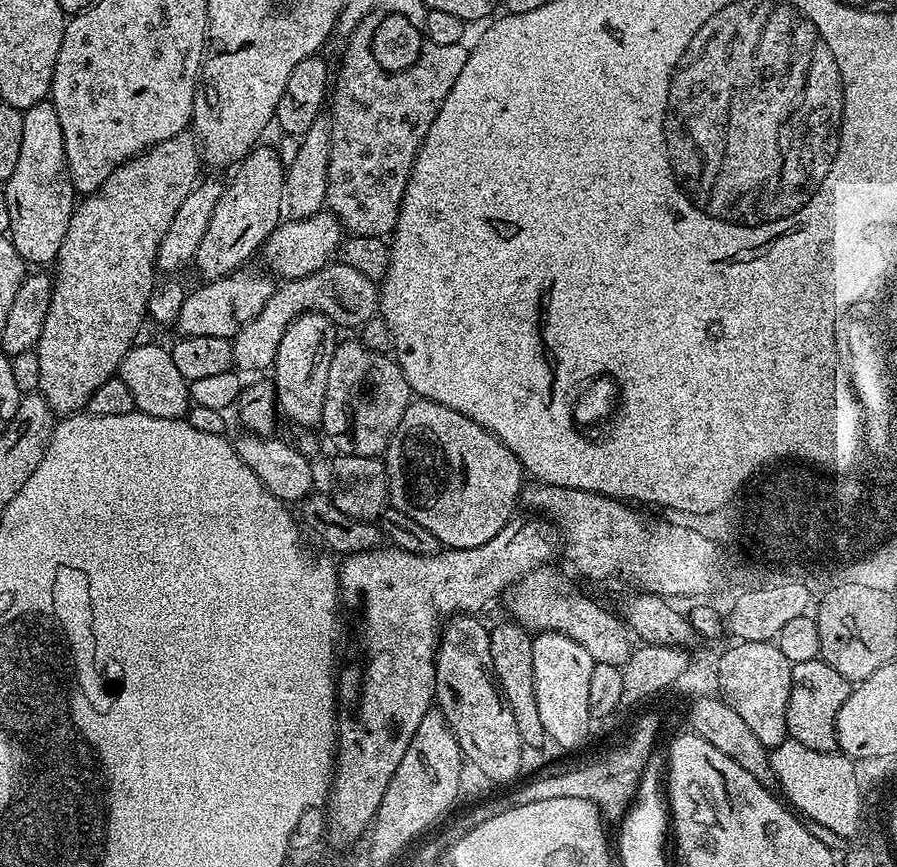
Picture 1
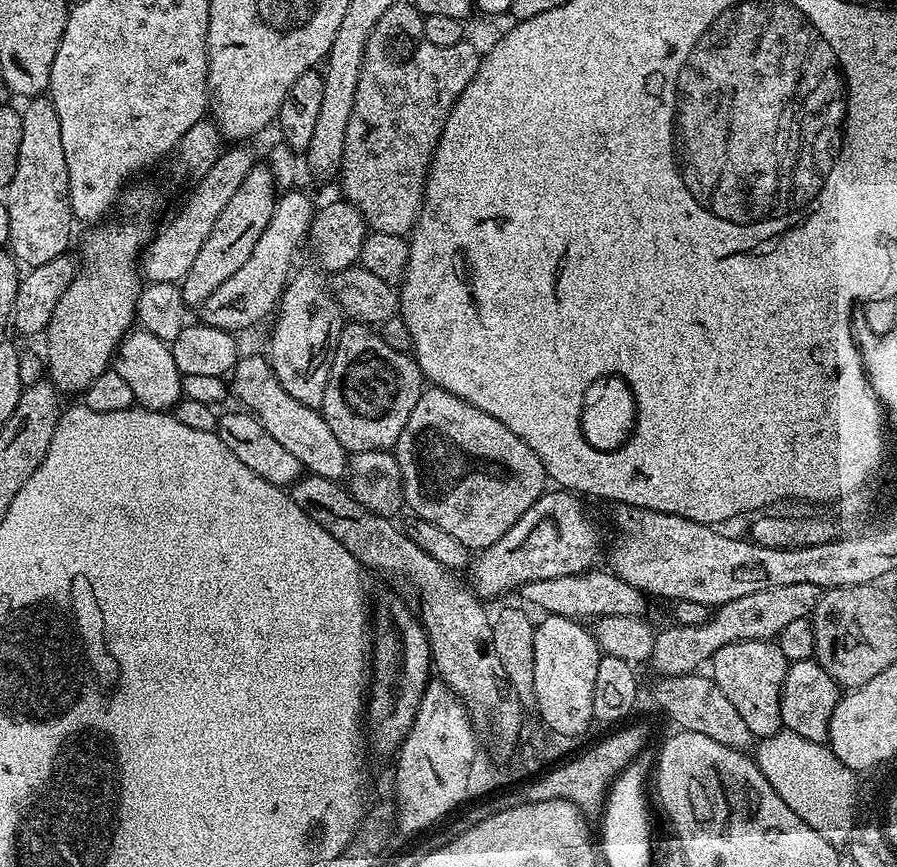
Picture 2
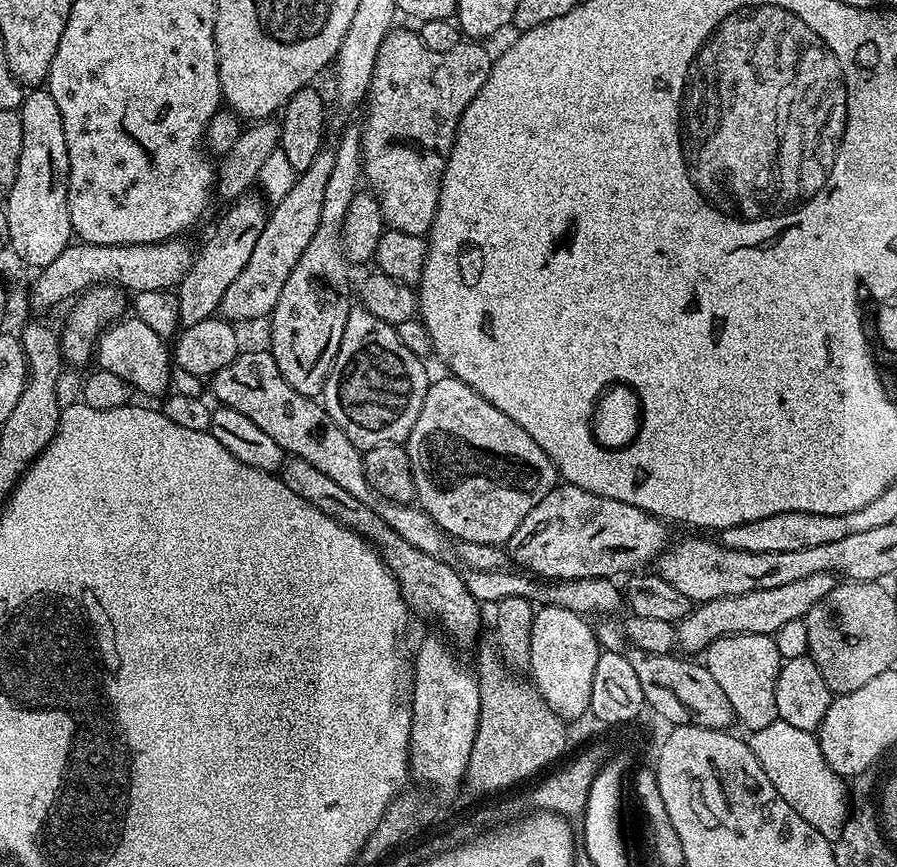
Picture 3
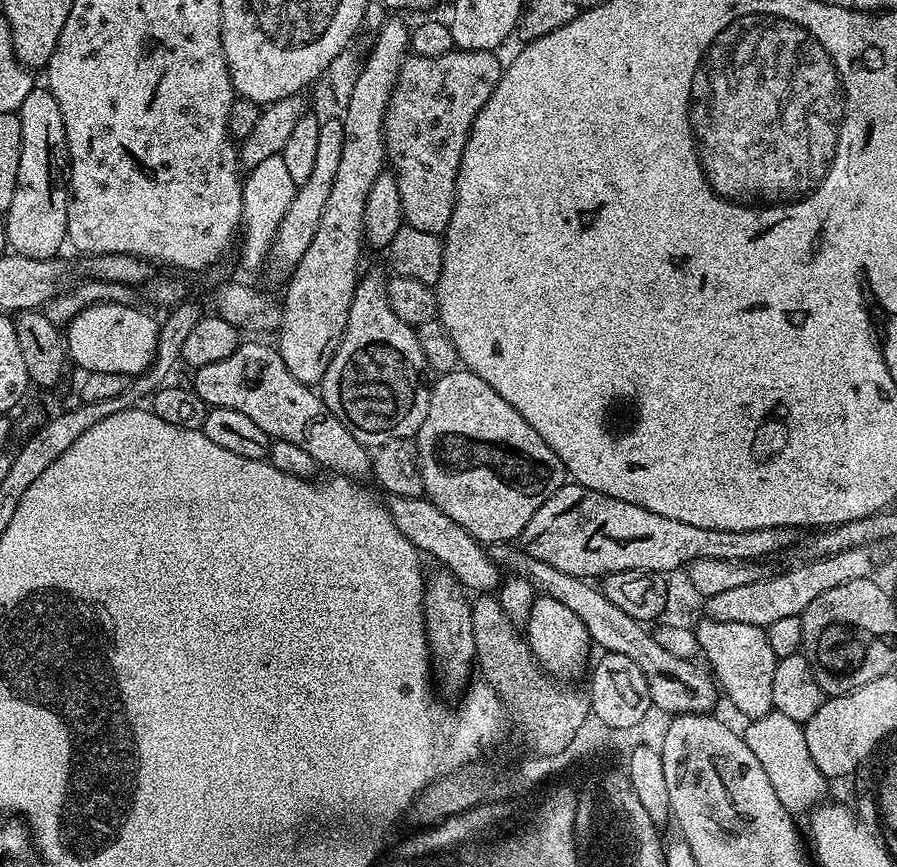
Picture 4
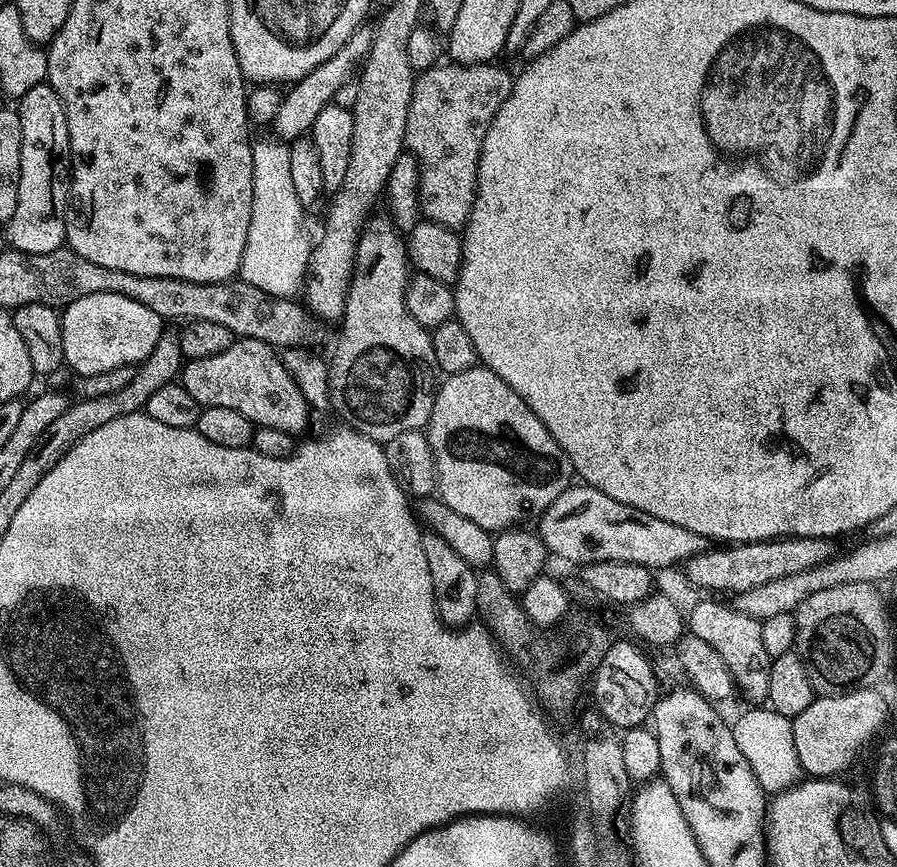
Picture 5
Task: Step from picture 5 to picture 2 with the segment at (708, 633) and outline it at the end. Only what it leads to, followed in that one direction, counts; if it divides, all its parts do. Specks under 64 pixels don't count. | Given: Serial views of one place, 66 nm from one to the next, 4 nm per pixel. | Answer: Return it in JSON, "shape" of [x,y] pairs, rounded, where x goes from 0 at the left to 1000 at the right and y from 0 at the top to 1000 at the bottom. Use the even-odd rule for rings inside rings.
{"shape":[[[833,738],[805,745],[794,755],[792,779],[794,785],[814,805],[818,819],[836,837],[839,850],[851,851],[871,843],[870,797],[878,776],[880,762],[873,757],[865,740],[860,738]]]}

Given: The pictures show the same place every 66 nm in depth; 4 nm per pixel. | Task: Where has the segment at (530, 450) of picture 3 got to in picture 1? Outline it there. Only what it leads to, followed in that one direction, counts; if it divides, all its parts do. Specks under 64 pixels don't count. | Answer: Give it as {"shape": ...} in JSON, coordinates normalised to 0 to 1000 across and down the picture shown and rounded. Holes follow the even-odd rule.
{"shape":[[[460,460],[453,478],[448,478],[448,487],[444,487],[444,496],[439,496],[426,529],[433,540],[436,585],[475,607],[499,632],[527,632],[546,625],[546,621],[567,608],[566,599],[574,593],[575,580],[582,577],[585,566],[584,536],[554,503],[520,478],[483,461]]]}

